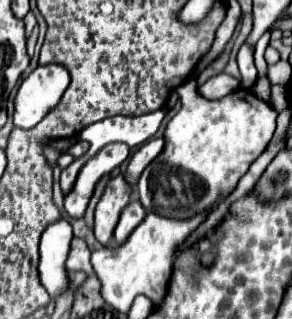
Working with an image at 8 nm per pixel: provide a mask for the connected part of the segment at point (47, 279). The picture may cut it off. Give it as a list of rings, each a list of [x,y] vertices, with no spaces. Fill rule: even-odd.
[[[57,220],[49,224],[41,236],[41,262],[39,274],[41,284],[47,288],[49,296],[55,298],[67,288],[65,258],[69,252],[69,242],[73,238],[71,224],[67,220]]]

